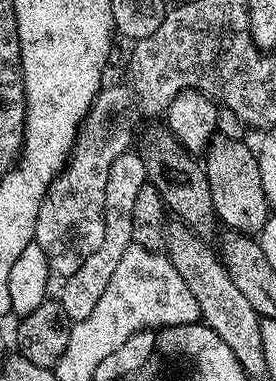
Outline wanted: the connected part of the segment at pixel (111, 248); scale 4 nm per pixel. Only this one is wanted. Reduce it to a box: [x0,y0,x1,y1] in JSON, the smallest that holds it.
[58,151,149,323]

